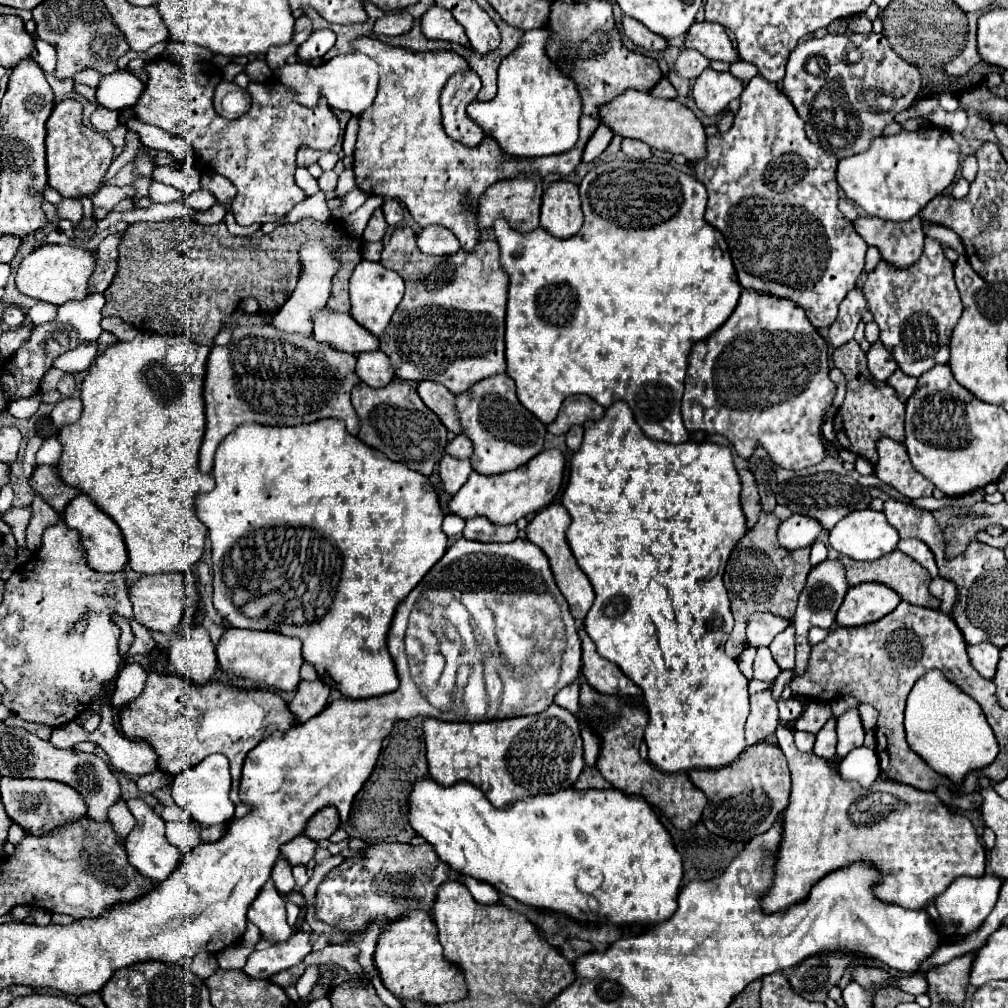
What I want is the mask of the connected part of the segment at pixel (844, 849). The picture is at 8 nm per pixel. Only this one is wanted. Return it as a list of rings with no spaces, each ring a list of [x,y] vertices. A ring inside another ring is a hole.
[[[780,724],[776,728],[776,738],[778,738],[778,746],[782,748],[784,756],[788,758],[788,766],[790,766],[790,772],[792,772],[792,794],[790,794],[790,804],[786,806],[784,810],[784,838],[782,838],[782,844],[780,844],[780,862],[778,862],[778,868],[776,868],[776,882],[772,886],[772,890],[768,892],[768,896],[764,896],[762,904],[764,904],[764,912],[778,912],[782,908],[788,908],[790,904],[796,904],[796,900],[804,900],[804,896],[808,896],[810,888],[816,884],[816,880],[820,880],[824,876],[824,872],[832,872],[834,868],[842,868],[842,866],[848,866],[852,862],[868,862],[868,864],[874,864],[876,868],[880,868],[882,872],[882,884],[876,888],[876,896],[884,902],[890,902],[890,904],[898,904],[902,908],[908,908],[908,910],[920,910],[928,904],[928,900],[940,896],[954,878],[958,876],[982,876],[984,874],[984,868],[986,868],[986,852],[976,836],[976,830],[972,826],[972,822],[960,814],[952,814],[940,800],[934,792],[922,792],[918,788],[912,788],[912,786],[904,786],[904,784],[898,784],[898,782],[892,782],[892,780],[878,780],[870,790],[862,790],[856,782],[844,782],[838,774],[838,770],[834,770],[826,760],[818,758],[816,754],[804,754],[796,748],[794,744],[794,734],[788,726]],[[858,800],[858,810],[850,810],[852,804],[856,804]]]

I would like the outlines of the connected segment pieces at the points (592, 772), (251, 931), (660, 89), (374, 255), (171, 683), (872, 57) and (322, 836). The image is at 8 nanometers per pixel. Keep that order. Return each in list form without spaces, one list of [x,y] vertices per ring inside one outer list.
[[[584,768],[582,774],[578,776],[576,784],[574,784],[576,790],[588,790],[588,788],[610,788],[610,782],[604,780],[604,776],[596,770],[596,768]]]
[[[248,922],[248,928],[246,928],[244,936],[242,936],[242,944],[248,946],[248,948],[254,948],[260,942],[260,938],[262,938],[260,936],[260,930],[252,922]]]
[[[662,78],[651,90],[654,97],[676,99],[678,94],[667,78]]]
[[[372,242],[372,244],[364,244],[362,256],[364,256],[366,260],[378,262],[378,260],[380,260],[380,252],[382,252],[382,242]]]
[[[154,672],[148,674],[142,694],[120,710],[120,728],[124,736],[146,740],[158,754],[158,768],[166,774],[178,776],[214,752],[228,756],[232,772],[232,804],[240,804],[238,778],[246,754],[272,732],[290,730],[294,722],[292,710],[274,692],[238,692],[236,688],[218,682],[200,688],[182,676],[158,676]]]
[[[870,32],[870,34],[850,34],[850,36],[846,36],[846,34],[826,34],[824,38],[812,38],[812,40],[800,42],[800,44],[792,50],[792,56],[790,56],[788,66],[786,66],[786,76],[784,76],[784,92],[786,92],[788,98],[792,100],[794,108],[796,108],[798,114],[800,114],[800,118],[804,120],[804,124],[806,124],[806,136],[808,136],[812,142],[816,142],[820,148],[824,148],[828,154],[836,156],[838,160],[840,160],[840,158],[848,158],[848,156],[854,156],[854,154],[860,154],[860,152],[866,152],[866,150],[870,148],[872,140],[878,138],[878,136],[882,136],[884,128],[894,122],[894,116],[896,116],[898,112],[910,108],[910,106],[916,102],[916,96],[918,96],[920,88],[922,88],[922,76],[920,76],[918,68],[912,66],[912,64],[908,64],[908,62],[904,62],[904,60],[890,48],[886,36],[884,36],[884,34],[876,34],[876,32]]]
[[[330,806],[330,808],[322,808],[320,812],[316,812],[308,820],[308,824],[304,828],[304,834],[308,838],[316,840],[316,842],[324,842],[324,840],[328,840],[338,830],[338,826],[340,826],[338,812],[336,812],[334,806]]]

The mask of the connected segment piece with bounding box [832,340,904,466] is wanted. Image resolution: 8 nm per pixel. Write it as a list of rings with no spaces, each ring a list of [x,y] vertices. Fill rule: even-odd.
[[[850,340],[834,350],[832,360],[836,368],[840,368],[846,376],[846,398],[834,416],[834,432],[842,448],[866,458],[872,466],[876,466],[876,442],[882,436],[888,436],[896,442],[904,440],[904,402],[896,396],[896,390],[886,382],[872,380],[866,364],[866,354],[862,352],[856,340]]]

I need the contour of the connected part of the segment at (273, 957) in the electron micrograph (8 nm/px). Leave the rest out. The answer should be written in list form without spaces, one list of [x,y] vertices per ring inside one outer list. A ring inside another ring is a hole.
[[[296,930],[286,942],[268,946],[258,952],[254,950],[242,970],[250,978],[270,978],[272,974],[300,964],[310,950],[310,936],[304,930]]]

